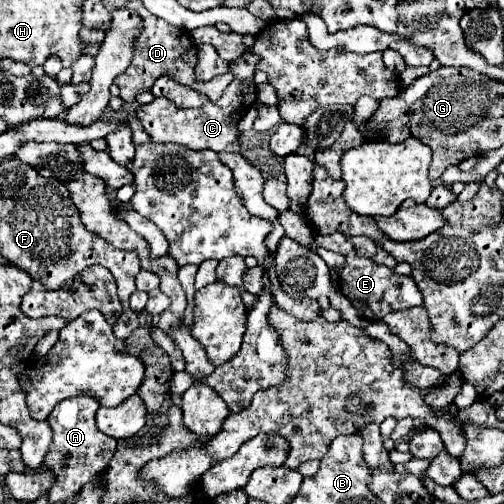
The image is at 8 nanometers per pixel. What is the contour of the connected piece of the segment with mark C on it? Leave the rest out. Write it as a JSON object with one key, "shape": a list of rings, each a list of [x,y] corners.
{"shape":[[[245,53],[243,59],[237,59],[231,63],[231,73],[233,73],[233,81],[231,85],[225,89],[223,97],[217,103],[207,103],[201,109],[179,109],[173,101],[165,99],[165,97],[157,97],[153,103],[149,105],[141,105],[137,109],[137,119],[141,121],[143,129],[149,133],[153,143],[179,143],[185,145],[189,149],[201,151],[201,149],[211,149],[217,153],[241,153],[239,141],[237,141],[237,123],[241,119],[243,107],[247,109],[249,103],[253,103],[257,99],[255,93],[255,81],[253,81],[253,73],[255,73],[255,65],[257,65],[257,55],[253,53]]]}

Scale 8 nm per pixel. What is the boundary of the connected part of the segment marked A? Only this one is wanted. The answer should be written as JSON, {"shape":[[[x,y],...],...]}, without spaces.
{"shape":[[[87,395],[81,397],[69,397],[61,401],[49,415],[47,423],[53,429],[53,443],[49,447],[49,453],[45,455],[45,467],[51,469],[57,475],[57,483],[49,491],[49,501],[61,501],[67,497],[73,497],[81,491],[81,487],[93,477],[105,471],[107,463],[111,461],[115,449],[117,449],[117,439],[107,437],[101,433],[95,425],[95,411],[99,403]]]}

